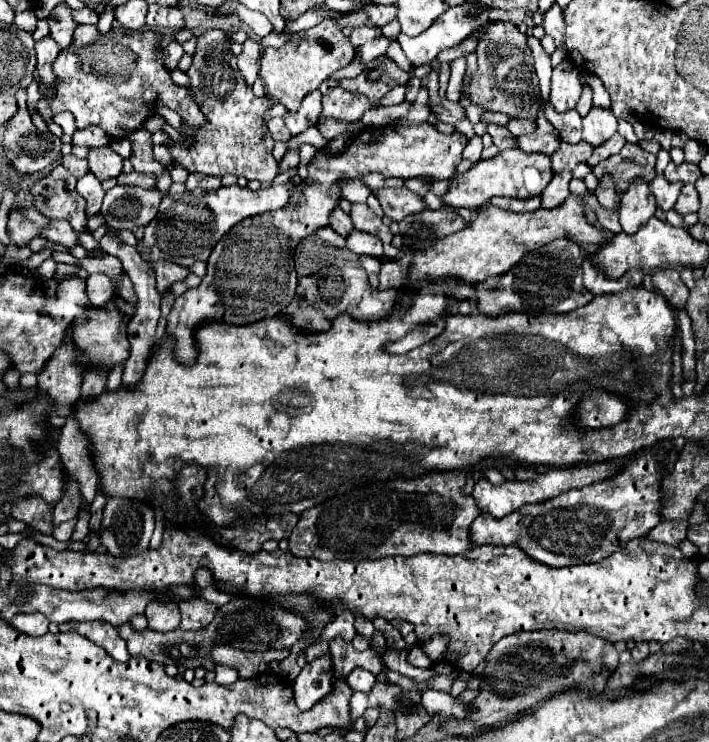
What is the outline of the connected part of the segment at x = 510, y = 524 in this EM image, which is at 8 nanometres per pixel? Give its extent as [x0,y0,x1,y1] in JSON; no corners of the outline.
[471,450,661,568]

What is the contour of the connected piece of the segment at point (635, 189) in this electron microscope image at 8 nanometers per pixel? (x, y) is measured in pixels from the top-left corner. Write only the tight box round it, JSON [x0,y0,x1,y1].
[621,178,657,234]

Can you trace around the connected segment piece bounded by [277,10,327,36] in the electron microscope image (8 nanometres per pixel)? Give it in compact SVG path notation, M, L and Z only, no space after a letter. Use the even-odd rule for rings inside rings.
M309 10L309 12L305 12L303 16L299 16L299 20L287 22L285 28L283 28L281 32L277 32L277 36L281 36L281 34L293 34L293 32L299 32L299 30L309 30L309 28L313 28L315 24L319 24L325 16L327 16L325 12Z

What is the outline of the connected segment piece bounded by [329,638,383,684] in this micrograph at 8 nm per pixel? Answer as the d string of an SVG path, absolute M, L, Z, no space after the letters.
M335 638L333 642L329 642L329 652L333 658L333 684L337 680L345 680L355 668L367 668L375 676L381 673L383 664L377 652L371 648L365 652L357 652L351 644L343 642L341 638Z

